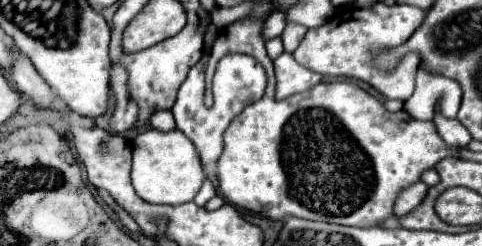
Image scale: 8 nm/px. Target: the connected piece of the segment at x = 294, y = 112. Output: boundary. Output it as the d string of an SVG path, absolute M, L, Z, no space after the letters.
M236 21L224 27L212 45L210 61L206 67L206 97L204 105L212 107L212 80L216 63L228 53L246 53L256 57L266 69L268 87L260 101L248 105L238 119L234 119L224 131L224 151L218 161L218 191L228 203L242 209L262 213L268 219L284 221L288 217L300 217L310 221L326 221L352 227L376 227L380 221L392 215L392 205L400 189L420 179L420 173L434 167L440 159L452 157L454 147L448 147L432 121L416 121L408 113L390 113L380 101L370 97L364 89L348 81L318 83L304 93L296 93L282 101L276 101L276 77L272 59L266 55L264 39L260 37L264 21L260 25L248 25L248 21Z

